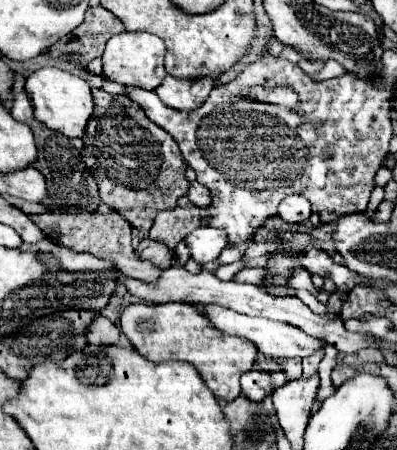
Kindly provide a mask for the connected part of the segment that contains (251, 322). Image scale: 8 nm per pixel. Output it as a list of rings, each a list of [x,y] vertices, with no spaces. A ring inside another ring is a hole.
[[[197,304],[197,310],[217,330],[253,342],[259,348],[259,352],[265,354],[265,356],[269,356],[269,358],[305,358],[311,352],[315,352],[317,348],[321,348],[321,342],[317,338],[311,338],[303,330],[299,330],[299,328],[295,328],[291,324],[285,324],[285,322],[275,322],[275,320],[269,320],[269,318],[245,316],[245,314],[239,314],[239,312],[229,310],[225,306],[219,306],[219,304]]]

